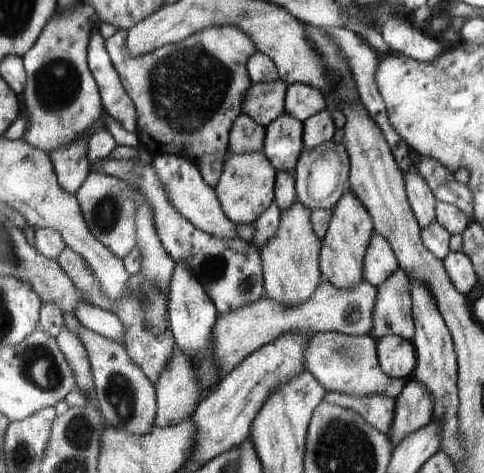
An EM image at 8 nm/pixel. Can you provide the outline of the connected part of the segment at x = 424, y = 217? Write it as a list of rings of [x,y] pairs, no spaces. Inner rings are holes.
[[[416,157],[406,161],[404,167],[407,168],[406,190],[409,191],[410,205],[413,206],[420,227],[426,227],[436,220],[436,200],[424,177],[420,177],[416,171]]]

